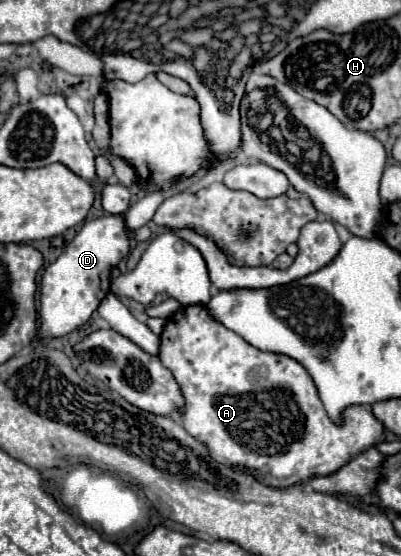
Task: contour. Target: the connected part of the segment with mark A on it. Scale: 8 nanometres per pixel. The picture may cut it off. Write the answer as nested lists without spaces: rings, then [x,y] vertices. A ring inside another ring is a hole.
[[[189,305],[167,319],[161,333],[159,359],[181,387],[185,403],[179,411],[179,423],[185,431],[207,447],[211,459],[235,469],[247,469],[247,473],[259,477],[263,485],[285,489],[291,485],[303,485],[313,477],[331,475],[359,453],[385,441],[383,423],[375,419],[369,407],[359,405],[345,409],[343,425],[335,425],[327,417],[315,383],[301,363],[281,353],[255,349],[235,331],[215,321],[203,305]]]

